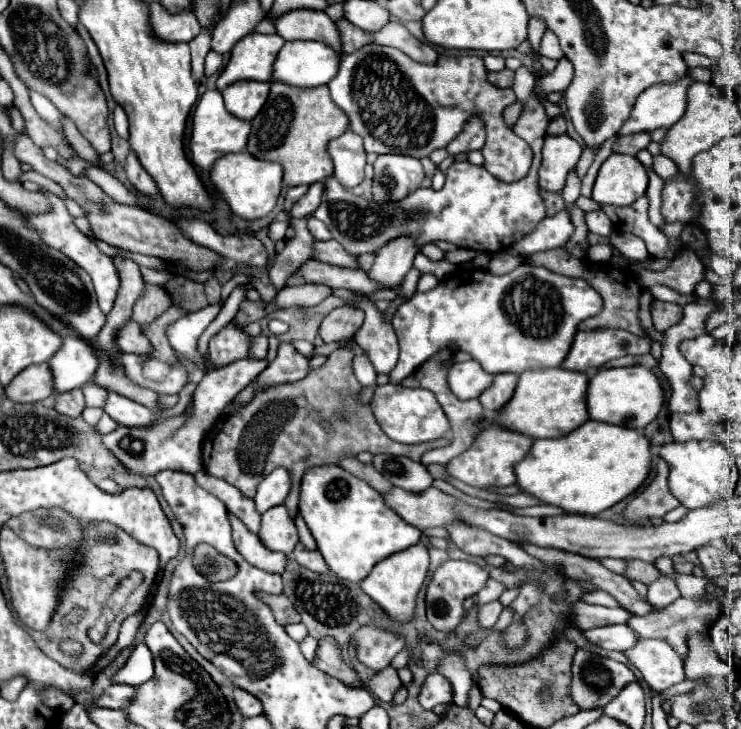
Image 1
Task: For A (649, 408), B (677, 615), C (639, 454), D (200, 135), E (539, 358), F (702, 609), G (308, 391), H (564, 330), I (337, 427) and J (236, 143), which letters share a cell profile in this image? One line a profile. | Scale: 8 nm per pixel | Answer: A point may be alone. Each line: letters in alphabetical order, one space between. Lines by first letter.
A
B F
C
D J
E H
G I

